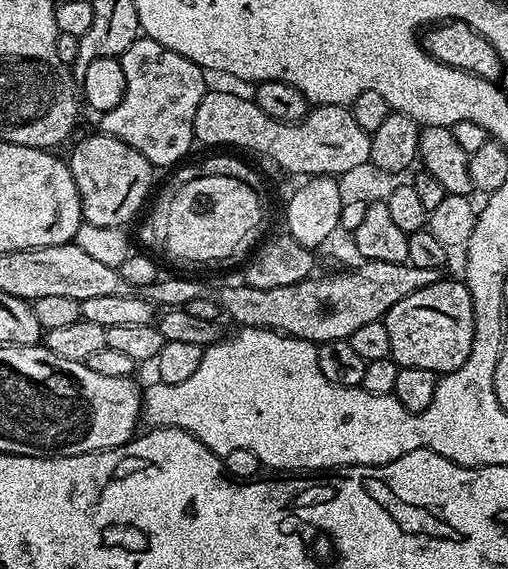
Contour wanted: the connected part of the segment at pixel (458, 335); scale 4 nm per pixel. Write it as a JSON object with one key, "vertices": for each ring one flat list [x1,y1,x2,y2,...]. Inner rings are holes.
{"vertices":[[444,277,438,283,426,285,426,289,418,289,418,293,410,293,410,297,402,297,398,305,384,314,382,322,386,325,386,333,390,333,390,358,400,368,447,373,458,369,462,361,470,357,474,341,474,305,462,281,455,283]]}

